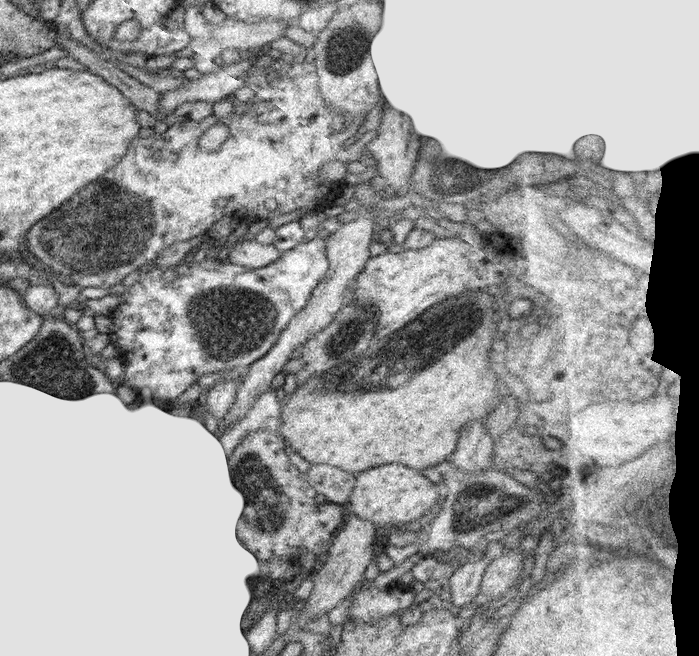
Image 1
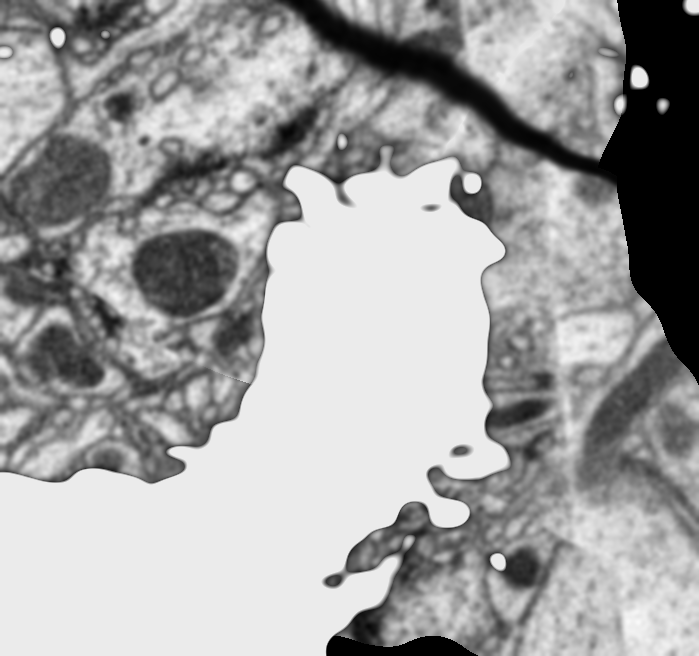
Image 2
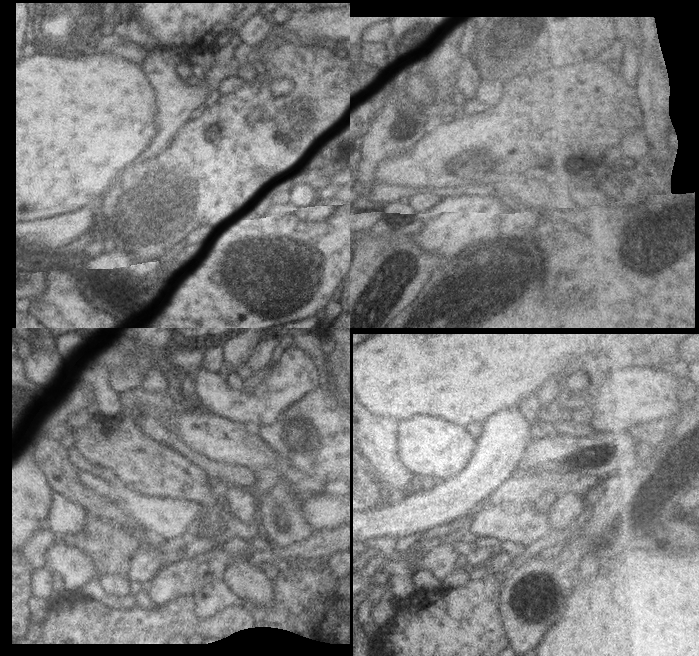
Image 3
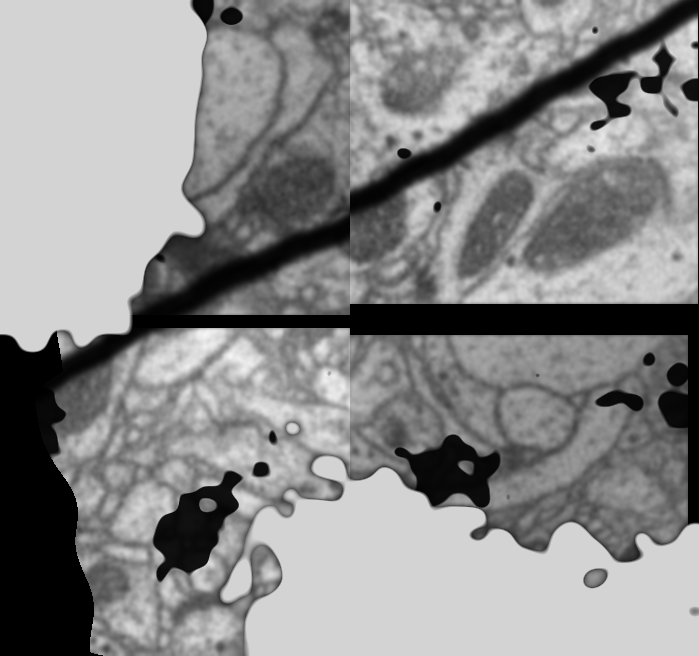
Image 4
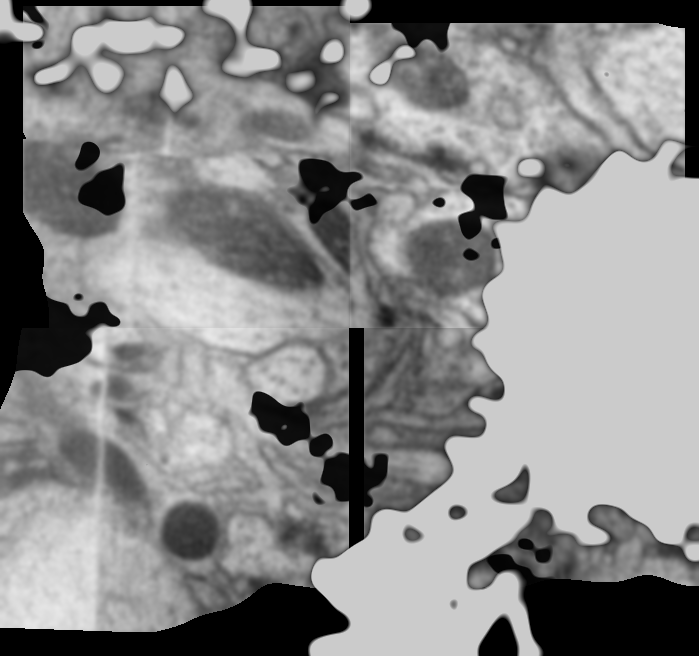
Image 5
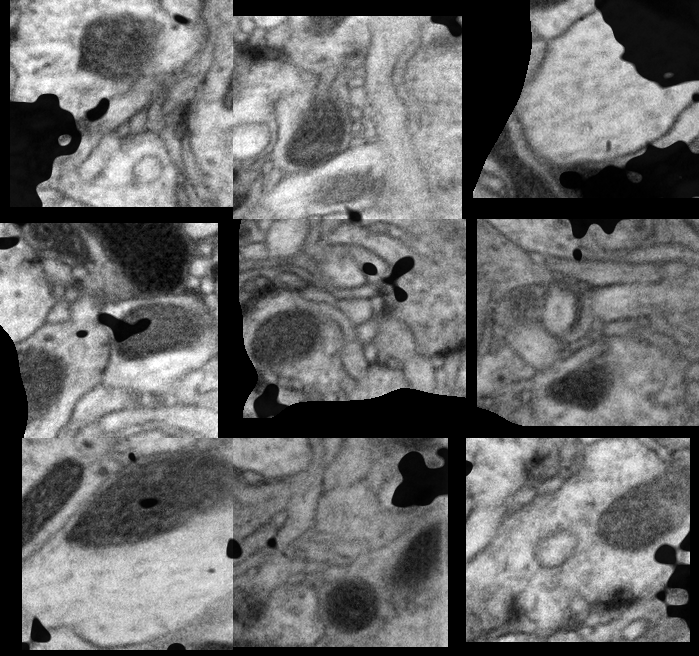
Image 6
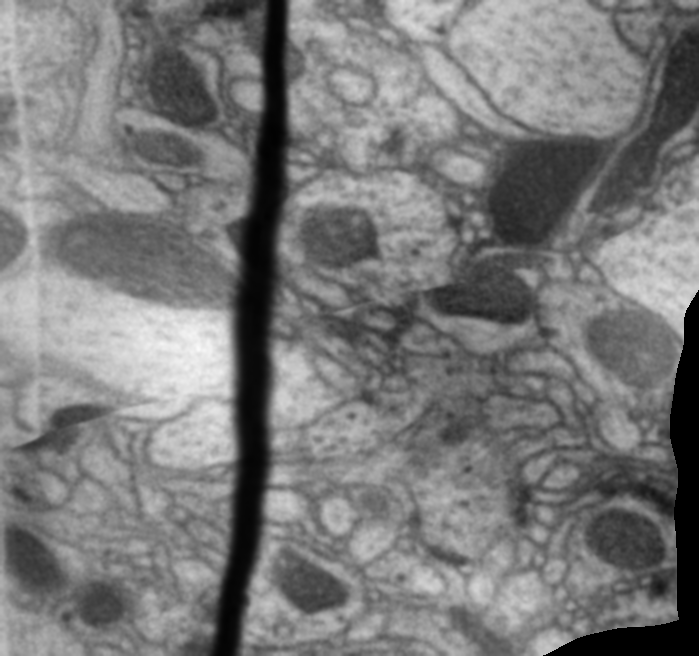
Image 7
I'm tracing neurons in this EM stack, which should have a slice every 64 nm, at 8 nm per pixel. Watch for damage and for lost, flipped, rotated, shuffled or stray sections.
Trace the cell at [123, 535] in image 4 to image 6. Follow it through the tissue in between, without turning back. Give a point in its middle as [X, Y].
[339, 268]

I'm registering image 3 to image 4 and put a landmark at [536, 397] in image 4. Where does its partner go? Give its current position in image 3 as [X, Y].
[434, 425]

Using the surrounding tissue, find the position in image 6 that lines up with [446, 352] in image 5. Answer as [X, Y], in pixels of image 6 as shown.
[149, 185]

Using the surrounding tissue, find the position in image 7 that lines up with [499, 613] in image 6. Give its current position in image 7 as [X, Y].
[409, 148]

